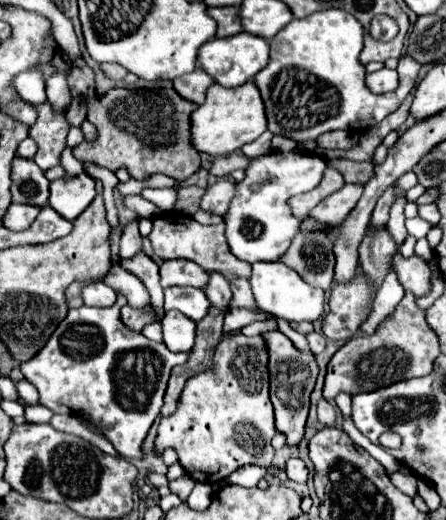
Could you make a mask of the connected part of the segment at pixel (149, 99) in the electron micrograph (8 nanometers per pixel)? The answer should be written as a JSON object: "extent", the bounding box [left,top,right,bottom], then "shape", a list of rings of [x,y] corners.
{"extent":[72,80,200,182],"shape":[[[164,80],[164,88],[152,88],[152,90],[130,90],[130,88],[112,88],[100,98],[86,100],[88,104],[88,120],[98,128],[98,140],[96,142],[82,142],[72,150],[72,154],[78,160],[86,160],[98,166],[104,166],[112,172],[118,168],[128,168],[132,178],[146,180],[152,174],[166,174],[178,182],[184,182],[200,168],[200,154],[192,146],[190,140],[190,114],[198,108],[194,102],[184,100],[174,88],[170,80]]]}

